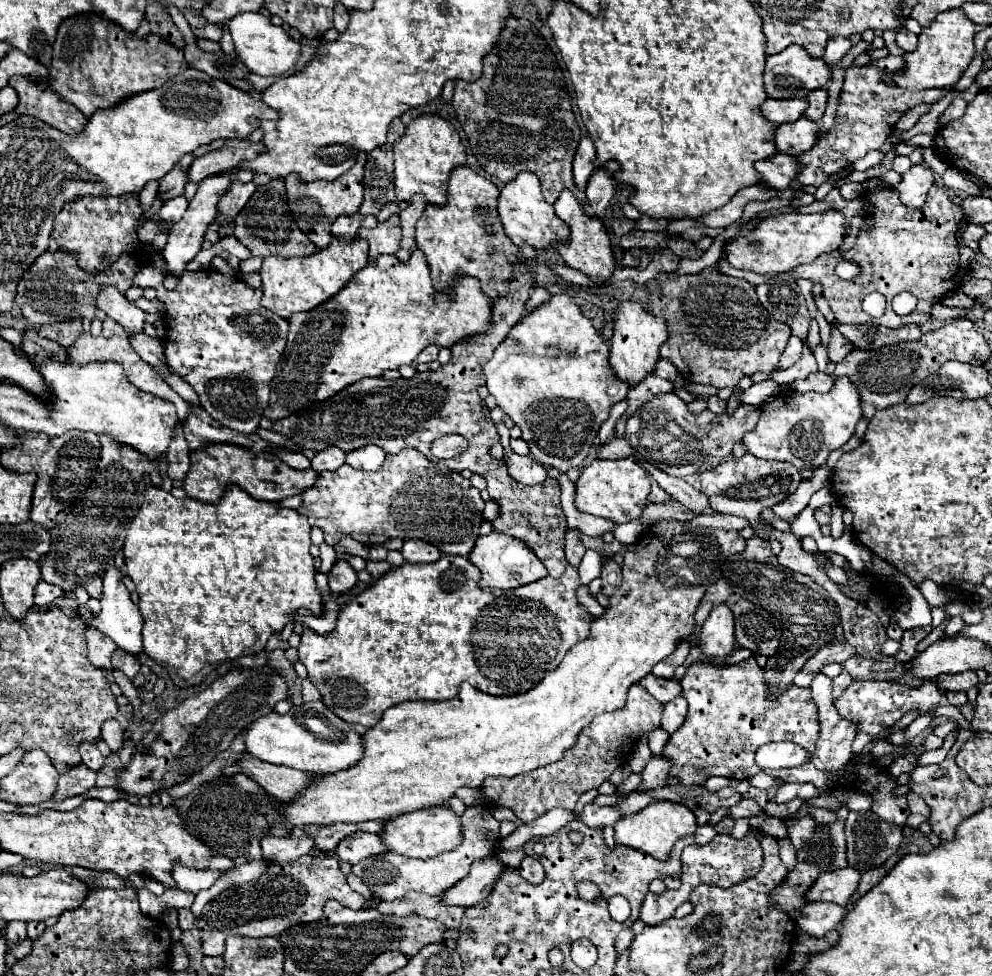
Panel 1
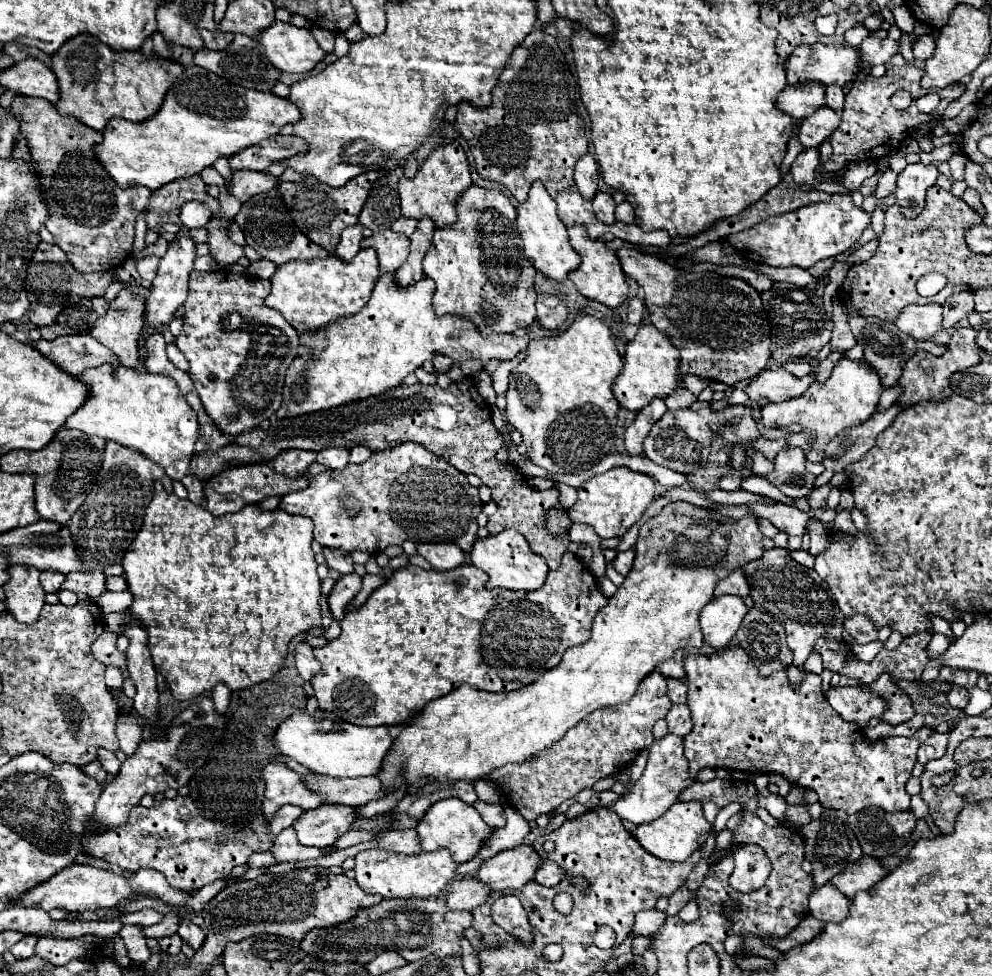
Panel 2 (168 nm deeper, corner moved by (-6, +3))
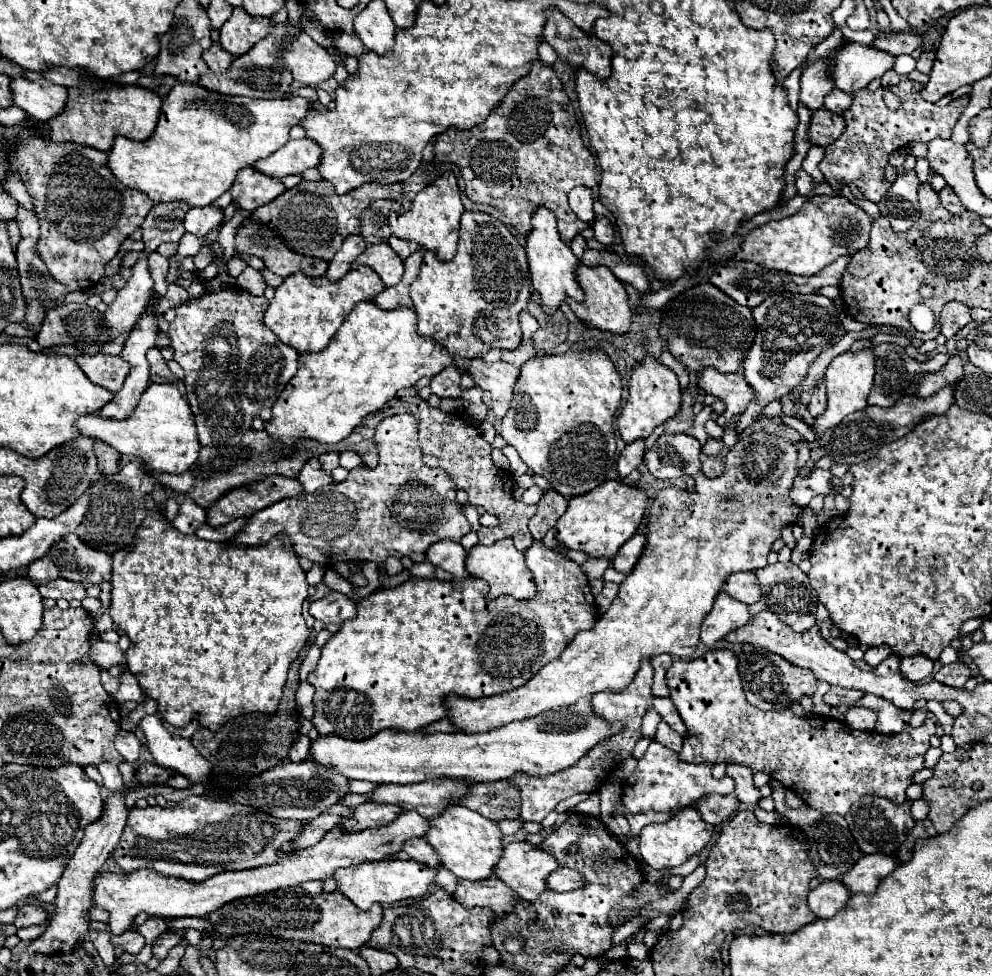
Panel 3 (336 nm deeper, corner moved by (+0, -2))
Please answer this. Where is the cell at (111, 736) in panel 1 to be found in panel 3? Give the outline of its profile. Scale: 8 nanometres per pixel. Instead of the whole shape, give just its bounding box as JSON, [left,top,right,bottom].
[114,730,142,764]

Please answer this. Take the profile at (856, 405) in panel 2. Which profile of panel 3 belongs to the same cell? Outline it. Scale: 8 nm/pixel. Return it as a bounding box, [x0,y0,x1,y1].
[814,348,876,440]

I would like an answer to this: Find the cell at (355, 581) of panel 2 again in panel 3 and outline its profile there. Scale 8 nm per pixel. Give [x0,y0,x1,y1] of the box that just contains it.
[310,592,356,624]

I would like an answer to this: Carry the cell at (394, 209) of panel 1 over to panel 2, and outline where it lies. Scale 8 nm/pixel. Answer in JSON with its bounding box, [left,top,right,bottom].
[390,217,416,237]

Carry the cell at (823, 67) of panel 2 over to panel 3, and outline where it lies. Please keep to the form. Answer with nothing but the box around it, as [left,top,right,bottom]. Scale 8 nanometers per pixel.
[834,44,896,92]

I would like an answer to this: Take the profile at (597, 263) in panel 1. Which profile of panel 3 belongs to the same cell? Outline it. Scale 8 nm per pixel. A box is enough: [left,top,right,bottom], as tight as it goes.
[568,266,632,336]

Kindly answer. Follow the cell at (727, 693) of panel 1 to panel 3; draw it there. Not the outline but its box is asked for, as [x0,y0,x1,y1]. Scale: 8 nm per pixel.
[666,650,936,816]

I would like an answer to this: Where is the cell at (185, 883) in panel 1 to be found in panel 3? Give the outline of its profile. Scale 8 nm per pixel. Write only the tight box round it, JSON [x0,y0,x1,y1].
[342,794,372,808]

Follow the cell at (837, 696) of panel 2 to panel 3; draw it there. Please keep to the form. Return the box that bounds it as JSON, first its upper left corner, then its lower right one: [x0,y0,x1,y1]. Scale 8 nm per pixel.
[856,694,912,734]

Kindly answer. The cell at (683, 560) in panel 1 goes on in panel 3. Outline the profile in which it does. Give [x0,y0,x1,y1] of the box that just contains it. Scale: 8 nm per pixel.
[446,428,800,732]

